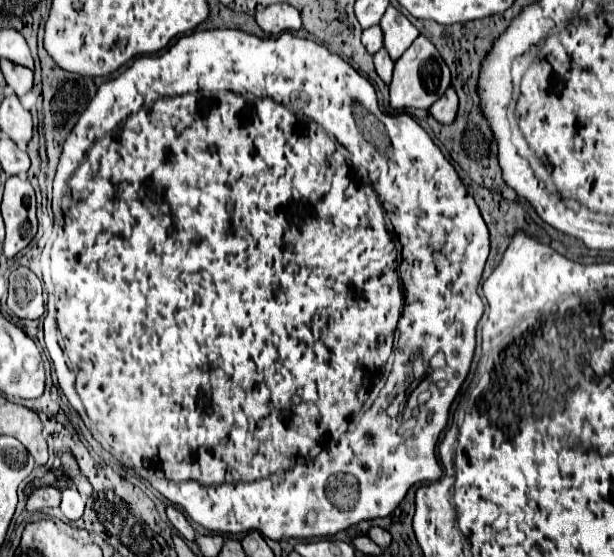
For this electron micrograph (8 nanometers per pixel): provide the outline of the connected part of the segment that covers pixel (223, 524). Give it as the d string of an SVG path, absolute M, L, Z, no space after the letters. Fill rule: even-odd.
M240 29L194 31L190 35L180 37L172 47L164 49L162 53L136 57L132 65L126 67L118 77L100 85L98 95L94 95L94 99L88 103L86 111L78 119L78 125L64 143L56 177L66 177L66 183L70 179L68 191L62 199L64 227L52 243L50 251L50 307L54 307L54 311L52 321L46 321L46 345L58 375L58 385L64 389L64 395L68 397L70 405L80 413L84 425L92 431L94 439L120 463L124 463L126 467L132 465L130 469L134 469L140 477L148 479L150 485L156 491L160 491L168 501L180 505L194 523L202 525L208 531L226 535L258 531L260 535L274 541L284 537L324 537L348 529L350 525L356 525L364 519L390 515L414 483L434 481L442 477L442 467L436 459L436 443L442 429L448 423L450 405L458 389L462 387L474 357L476 325L484 313L484 303L478 295L478 283L482 279L484 263L488 259L490 249L488 227L478 211L474 197L470 197L464 183L456 175L456 169L434 145L430 135L408 113L384 113L378 107L378 97L370 81L364 79L350 63L330 53L324 45L318 45L310 39L294 37L292 33L282 33L274 39L262 39ZM366 133L382 133L388 137L390 143L386 147L378 147L372 139L368 141ZM384 211L390 219L390 225L394 227L392 233L384 217ZM394 235L398 235L402 248L400 271L398 253L394 249ZM403 295L406 295L406 307L402 307ZM396 323L399 331L397 350L407 350L407 354L410 352L422 359L430 359L428 353L438 351L446 355L446 387L432 389L432 403L424 405L430 411L418 415L418 423L412 431L412 437L404 443L402 435L396 433L396 419L388 417L386 411L378 407L380 403L370 407L356 423L356 415L364 405L364 383L386 365L394 341ZM408 447L414 447L414 455L408 451Z

